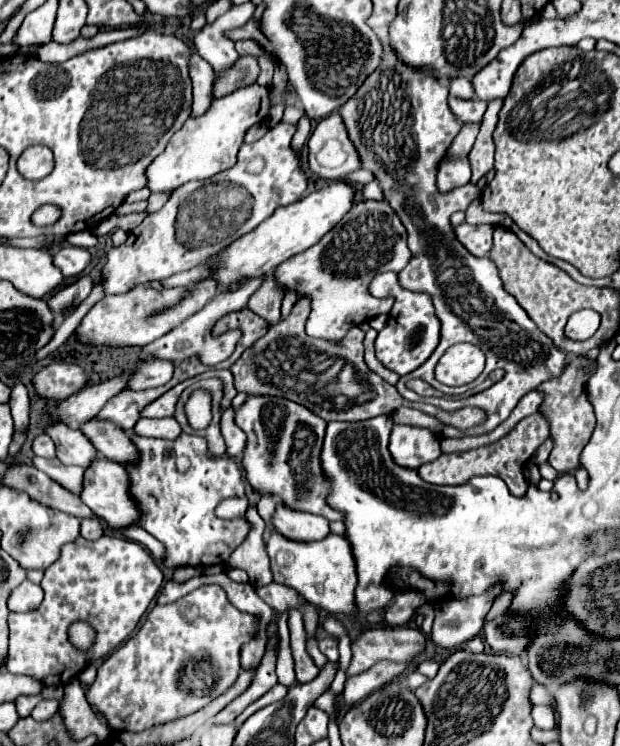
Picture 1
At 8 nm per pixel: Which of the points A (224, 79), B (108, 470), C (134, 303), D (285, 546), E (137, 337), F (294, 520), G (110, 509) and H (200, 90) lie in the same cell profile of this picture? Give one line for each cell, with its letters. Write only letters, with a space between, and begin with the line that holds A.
A
B G
C E
D
F
H

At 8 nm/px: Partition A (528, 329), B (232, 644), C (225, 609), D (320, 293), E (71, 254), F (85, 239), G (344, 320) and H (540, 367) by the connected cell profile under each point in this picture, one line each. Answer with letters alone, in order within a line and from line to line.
A H
B C
D G
E
F

